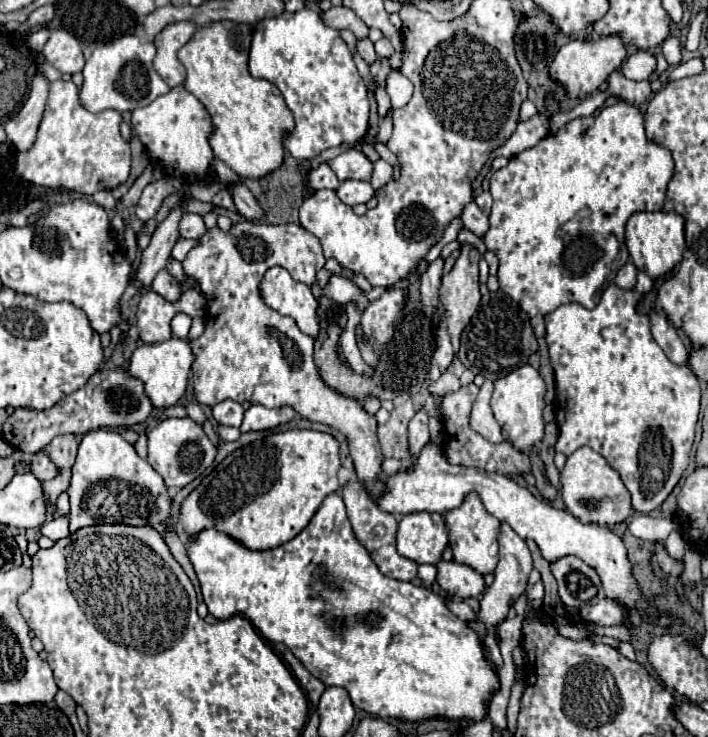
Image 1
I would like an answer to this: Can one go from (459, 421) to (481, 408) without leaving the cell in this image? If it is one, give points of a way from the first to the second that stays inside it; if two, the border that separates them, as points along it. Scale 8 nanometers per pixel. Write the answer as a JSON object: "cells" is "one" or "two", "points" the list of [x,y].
{"cells":"two","points":[[480,388],[471,413],[471,427],[483,439],[491,443],[499,444],[504,442]]}

